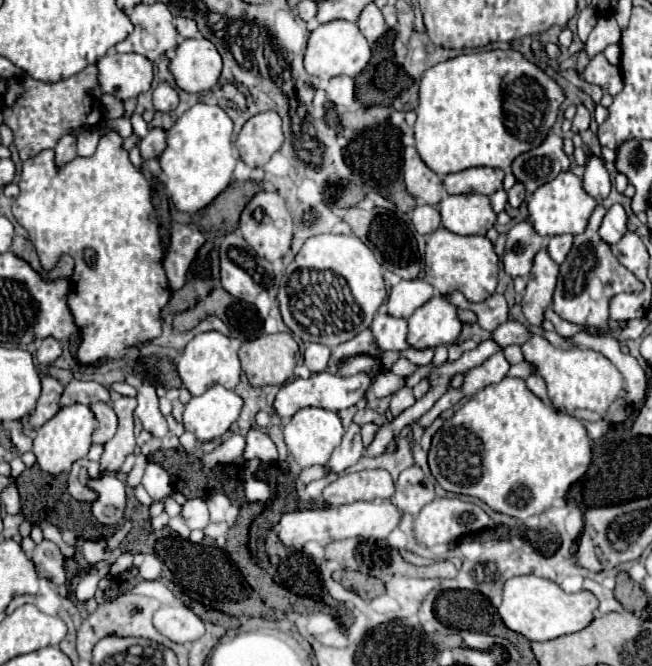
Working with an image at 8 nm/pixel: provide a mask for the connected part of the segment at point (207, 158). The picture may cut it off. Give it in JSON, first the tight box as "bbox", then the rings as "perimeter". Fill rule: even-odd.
{"bbox":[159,102,237,214],"perimeter":[[[201,102],[191,106],[167,130],[167,148],[159,156],[159,164],[167,176],[167,192],[181,212],[195,214],[229,186],[233,168],[237,164],[231,136],[231,118],[219,106]]]}

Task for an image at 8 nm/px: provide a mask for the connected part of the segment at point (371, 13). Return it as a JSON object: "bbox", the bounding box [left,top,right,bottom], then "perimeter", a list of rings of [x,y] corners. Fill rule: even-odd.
{"bbox":[357,4,387,42],"perimeter":[[[369,4],[363,8],[363,12],[357,18],[357,26],[369,42],[375,42],[387,28],[381,10],[375,4]]]}

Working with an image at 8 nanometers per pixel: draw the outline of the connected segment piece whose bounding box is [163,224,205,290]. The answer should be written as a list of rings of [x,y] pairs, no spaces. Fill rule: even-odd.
[[[187,224],[171,226],[171,246],[167,256],[163,258],[163,268],[165,268],[171,290],[179,290],[185,284],[185,274],[197,250],[203,244],[205,244],[205,236],[197,228]]]

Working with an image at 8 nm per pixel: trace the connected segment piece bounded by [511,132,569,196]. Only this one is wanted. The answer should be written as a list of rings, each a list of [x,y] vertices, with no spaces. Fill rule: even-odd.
[[[549,132],[537,148],[519,154],[511,164],[511,172],[515,180],[525,186],[527,196],[565,170],[569,170],[569,158],[563,152],[561,138],[553,132]]]

